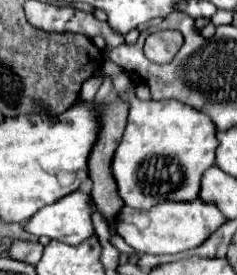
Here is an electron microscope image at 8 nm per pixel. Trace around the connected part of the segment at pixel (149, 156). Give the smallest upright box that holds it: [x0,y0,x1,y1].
[102,60,218,210]

